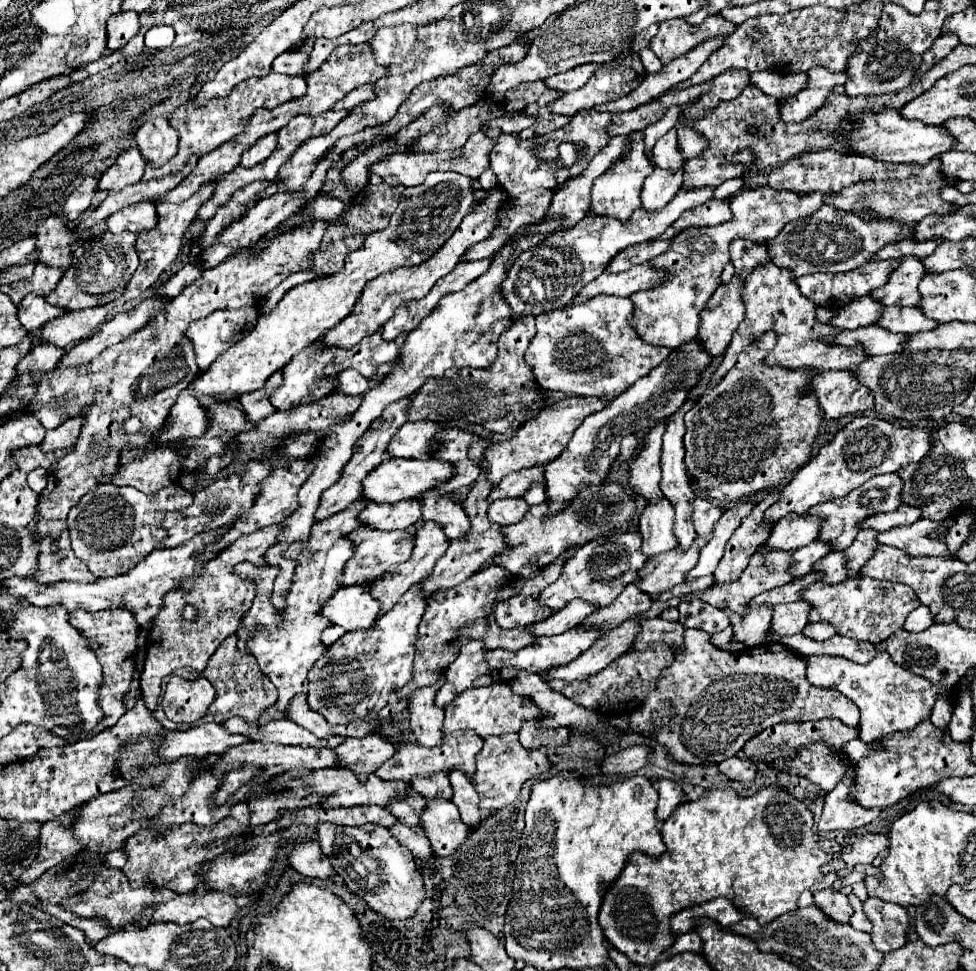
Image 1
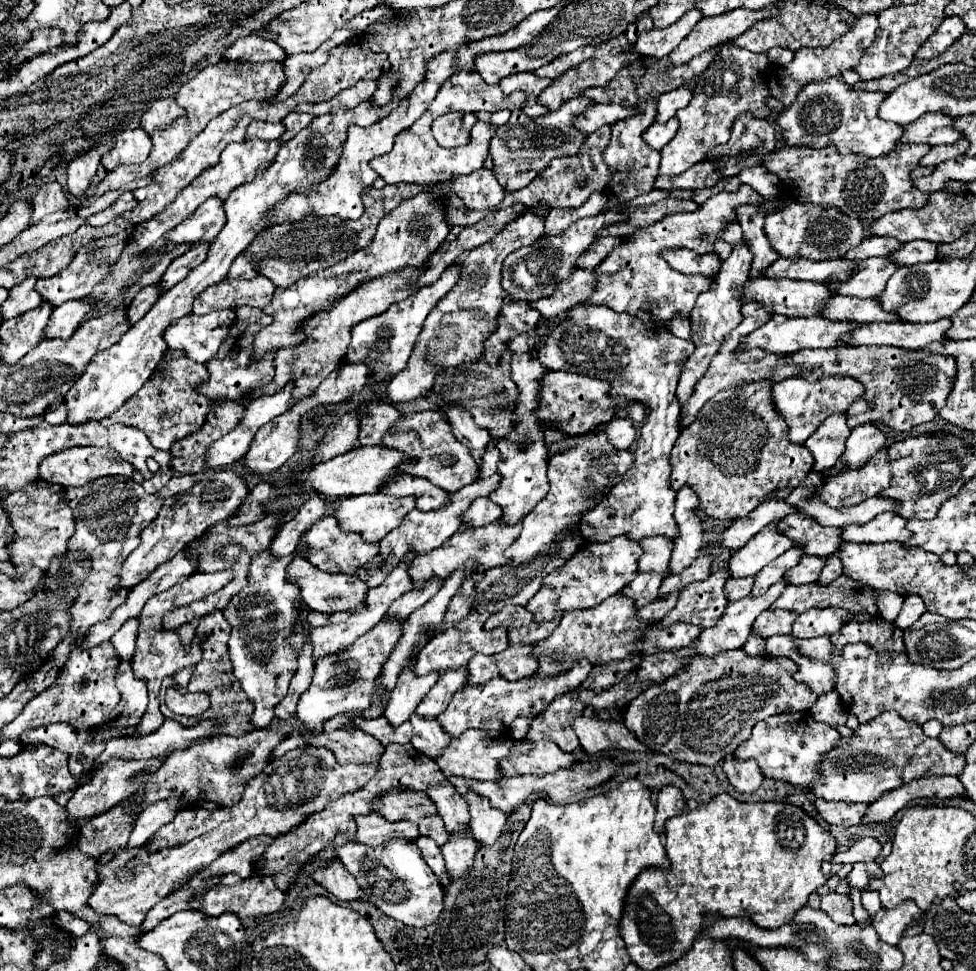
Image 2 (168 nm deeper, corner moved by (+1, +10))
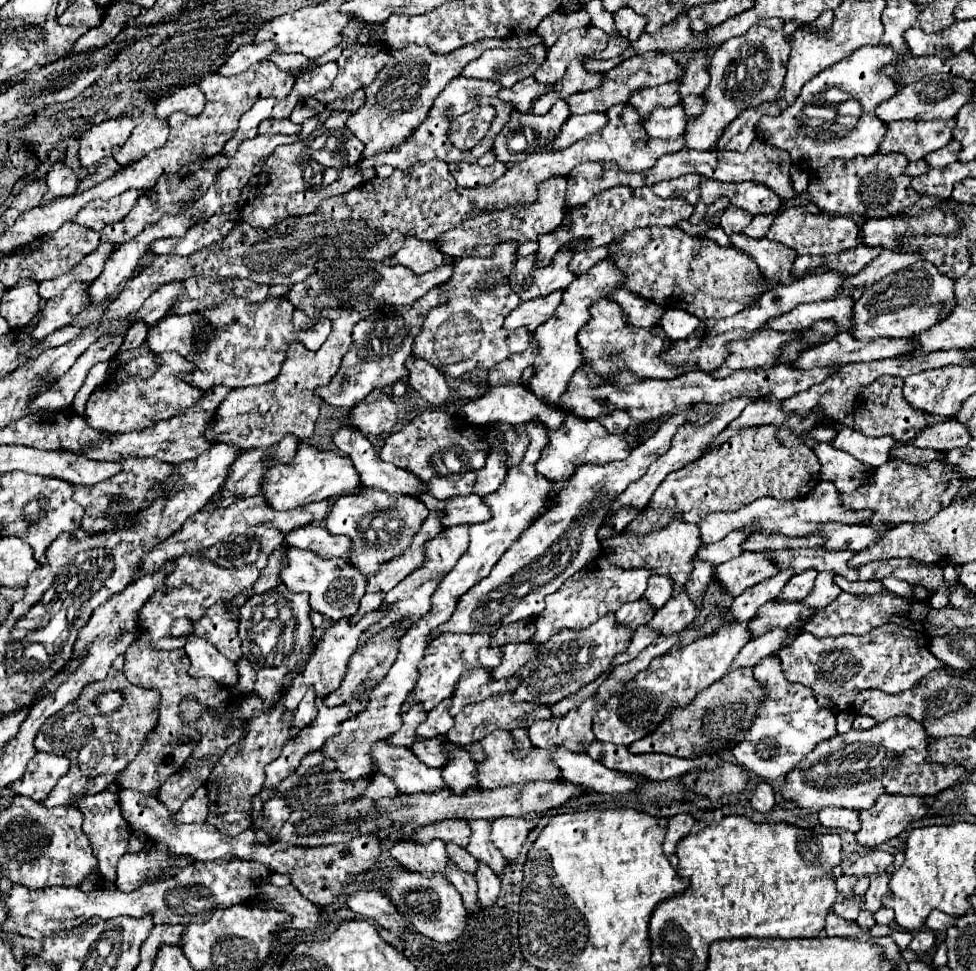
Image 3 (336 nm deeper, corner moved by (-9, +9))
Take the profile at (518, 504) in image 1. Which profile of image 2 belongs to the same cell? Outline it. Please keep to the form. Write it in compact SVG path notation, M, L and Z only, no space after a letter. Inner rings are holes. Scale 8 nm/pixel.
M476 498L470 510L466 512L466 518L462 518L462 522L470 526L486 526L492 520L500 520L502 514L504 514L502 508L494 504L490 498Z

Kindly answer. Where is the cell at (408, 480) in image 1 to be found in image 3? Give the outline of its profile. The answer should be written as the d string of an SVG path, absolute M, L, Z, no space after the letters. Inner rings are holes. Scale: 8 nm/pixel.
M300 441L292 461L268 465L264 473L264 483L262 483L262 495L272 509L284 511L298 505L322 501L328 497L340 497L356 491L358 487L360 487L360 479L348 457L340 457L332 451L320 451L314 445Z

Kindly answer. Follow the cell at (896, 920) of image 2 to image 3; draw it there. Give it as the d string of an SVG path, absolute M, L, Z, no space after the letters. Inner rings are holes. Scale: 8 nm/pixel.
M932 911L928 921L926 921L926 929L930 931L938 931L938 933L944 933L950 925L956 925L956 919L950 917L950 915L944 915L940 911Z

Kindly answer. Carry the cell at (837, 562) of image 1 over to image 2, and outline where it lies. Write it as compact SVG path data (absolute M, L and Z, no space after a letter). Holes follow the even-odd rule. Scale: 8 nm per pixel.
M806 554L798 566L794 566L790 572L786 572L786 578L790 584L808 584L808 582L816 582L822 568L826 564L824 556L810 556Z

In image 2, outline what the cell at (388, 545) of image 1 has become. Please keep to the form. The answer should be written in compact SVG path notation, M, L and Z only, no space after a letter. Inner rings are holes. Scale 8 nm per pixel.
M326 516L326 518L318 520L318 522L306 532L304 544L308 546L306 558L308 558L316 568L320 568L322 572L330 572L330 574L338 574L338 572L356 574L360 566L366 566L366 564L372 562L374 556L378 554L378 542L370 544L370 542L364 542L362 536L356 534L356 532L344 532L344 530L340 528L338 520L332 518L332 516Z

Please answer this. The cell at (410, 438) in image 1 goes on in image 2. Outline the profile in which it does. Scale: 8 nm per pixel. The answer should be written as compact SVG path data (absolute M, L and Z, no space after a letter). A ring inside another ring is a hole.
M374 402L374 406L364 406L366 420L360 426L360 444L362 446L376 446L382 444L382 438L394 430L402 420L404 414L398 412L388 402Z

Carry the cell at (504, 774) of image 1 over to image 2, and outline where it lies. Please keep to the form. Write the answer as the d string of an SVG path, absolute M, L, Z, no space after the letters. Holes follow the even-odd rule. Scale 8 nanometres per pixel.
M512 740L510 756L500 760L502 776L500 780L524 776L524 774L550 774L562 766L572 766L576 762L574 754L564 752L550 740L530 742L530 740Z

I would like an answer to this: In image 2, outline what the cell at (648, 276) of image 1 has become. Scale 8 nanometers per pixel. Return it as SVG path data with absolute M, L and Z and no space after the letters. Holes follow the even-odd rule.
M578 268L576 274L572 274L570 280L562 282L562 286L558 286L558 290L554 290L552 296L540 298L530 306L534 306L542 314L542 318L554 318L566 312L570 306L590 298L596 292L596 280L598 274L594 270Z

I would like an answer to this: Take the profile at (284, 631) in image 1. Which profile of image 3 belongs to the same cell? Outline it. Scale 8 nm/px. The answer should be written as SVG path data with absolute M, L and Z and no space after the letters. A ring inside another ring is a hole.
M308 691L308 693L306 693L306 697L302 699L300 707L298 707L298 709L296 709L296 713L294 713L296 717L292 719L290 739L298 737L298 733L314 721L314 715L316 715L316 711L314 711L314 699L316 699L316 695L312 695L312 691Z

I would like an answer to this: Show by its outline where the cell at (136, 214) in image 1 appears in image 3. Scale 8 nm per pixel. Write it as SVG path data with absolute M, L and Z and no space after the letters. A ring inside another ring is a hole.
M126 191L124 195L118 195L108 201L86 203L80 209L80 213L76 213L74 223L100 231L108 223L114 223L116 219L124 219L124 215L128 215L132 211L132 207L136 205L138 197L140 197L140 191Z

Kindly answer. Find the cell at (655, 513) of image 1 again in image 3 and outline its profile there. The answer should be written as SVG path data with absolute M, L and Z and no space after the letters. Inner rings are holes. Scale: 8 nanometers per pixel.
M652 573L650 581L648 581L648 589L642 599L646 599L658 611L670 599L670 593L672 593L672 579Z

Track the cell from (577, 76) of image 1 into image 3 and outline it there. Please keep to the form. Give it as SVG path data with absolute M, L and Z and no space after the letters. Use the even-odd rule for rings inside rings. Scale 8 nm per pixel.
M582 27L582 29L572 29L564 33L556 45L548 47L546 51L546 61L536 69L534 79L540 83L556 83L562 79L568 63L572 59L582 59L592 53L604 51L608 45L608 35L594 27Z

